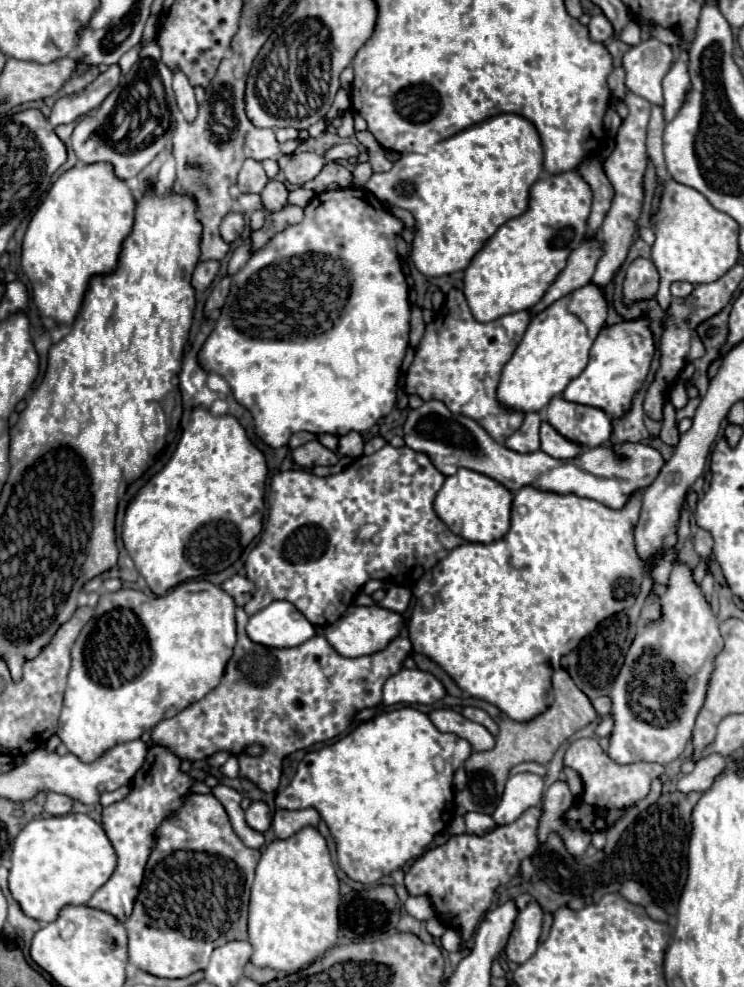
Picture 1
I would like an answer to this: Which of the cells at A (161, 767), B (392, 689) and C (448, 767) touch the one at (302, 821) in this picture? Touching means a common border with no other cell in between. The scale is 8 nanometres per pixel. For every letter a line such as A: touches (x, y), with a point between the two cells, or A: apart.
A: apart
B: apart
C: touches (302, 808)

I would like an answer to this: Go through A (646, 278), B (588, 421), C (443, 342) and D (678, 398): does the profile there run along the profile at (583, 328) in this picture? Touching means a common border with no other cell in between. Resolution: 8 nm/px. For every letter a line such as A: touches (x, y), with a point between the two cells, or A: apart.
A: apart
B: touches (550, 400)
C: touches (502, 369)
D: apart

